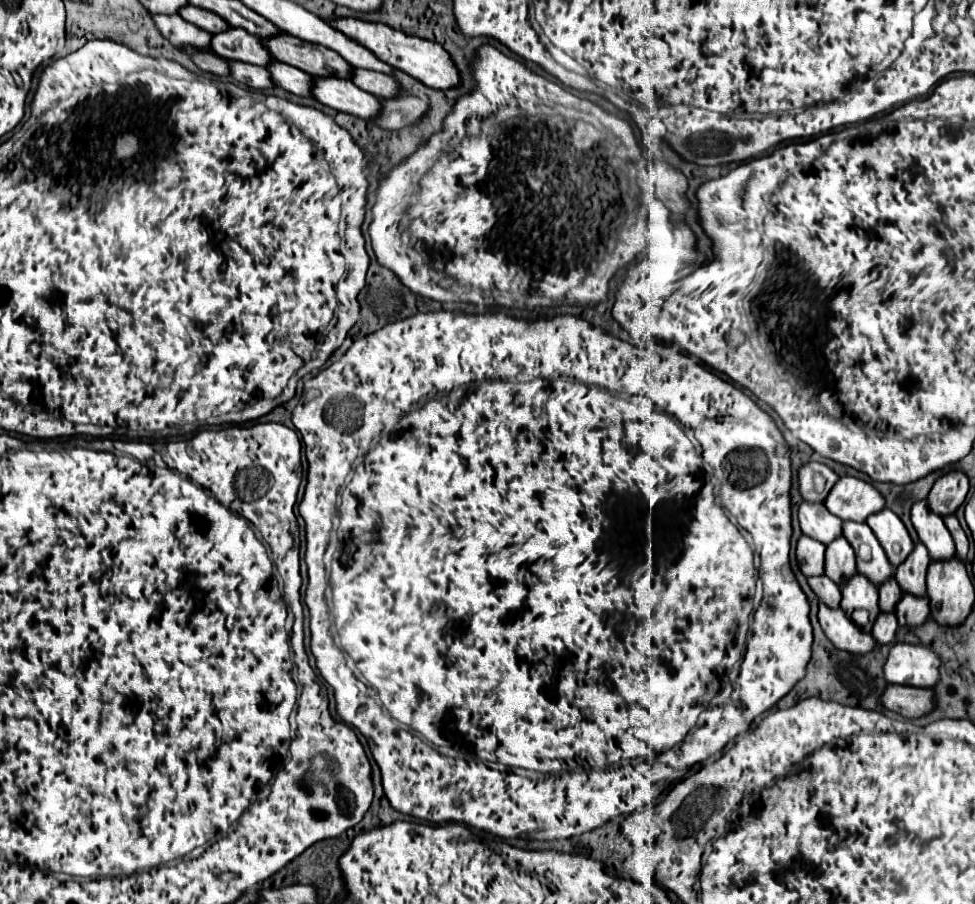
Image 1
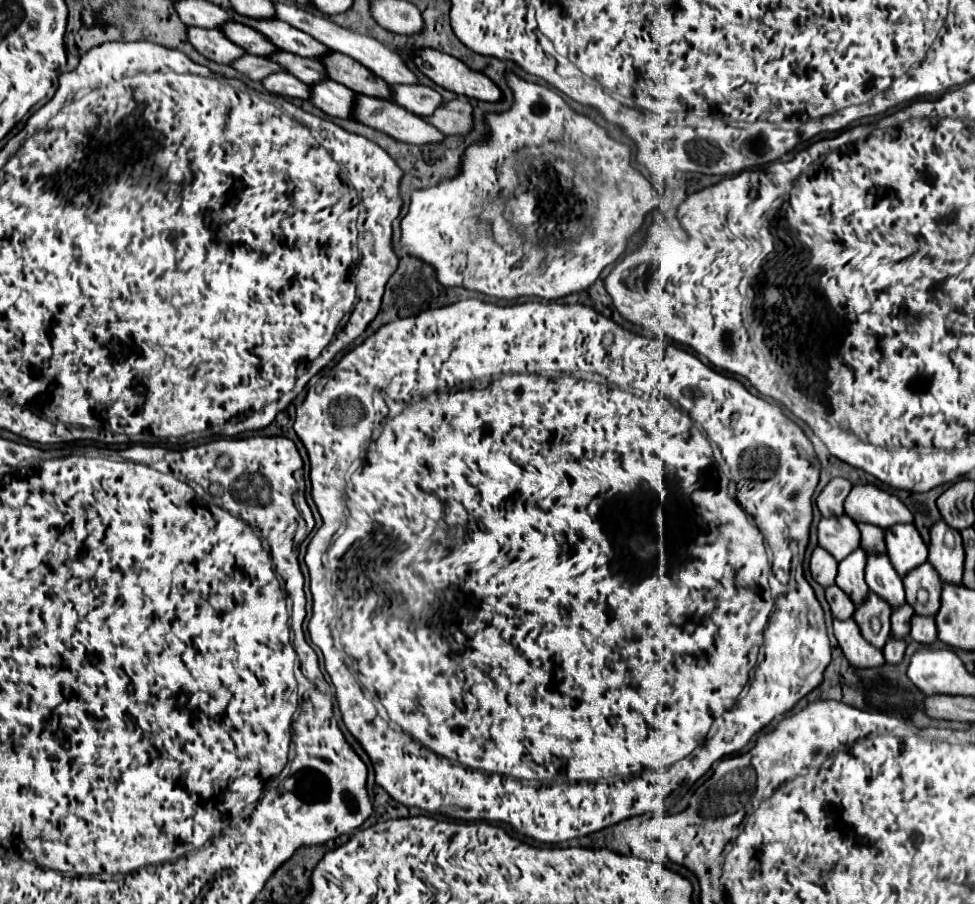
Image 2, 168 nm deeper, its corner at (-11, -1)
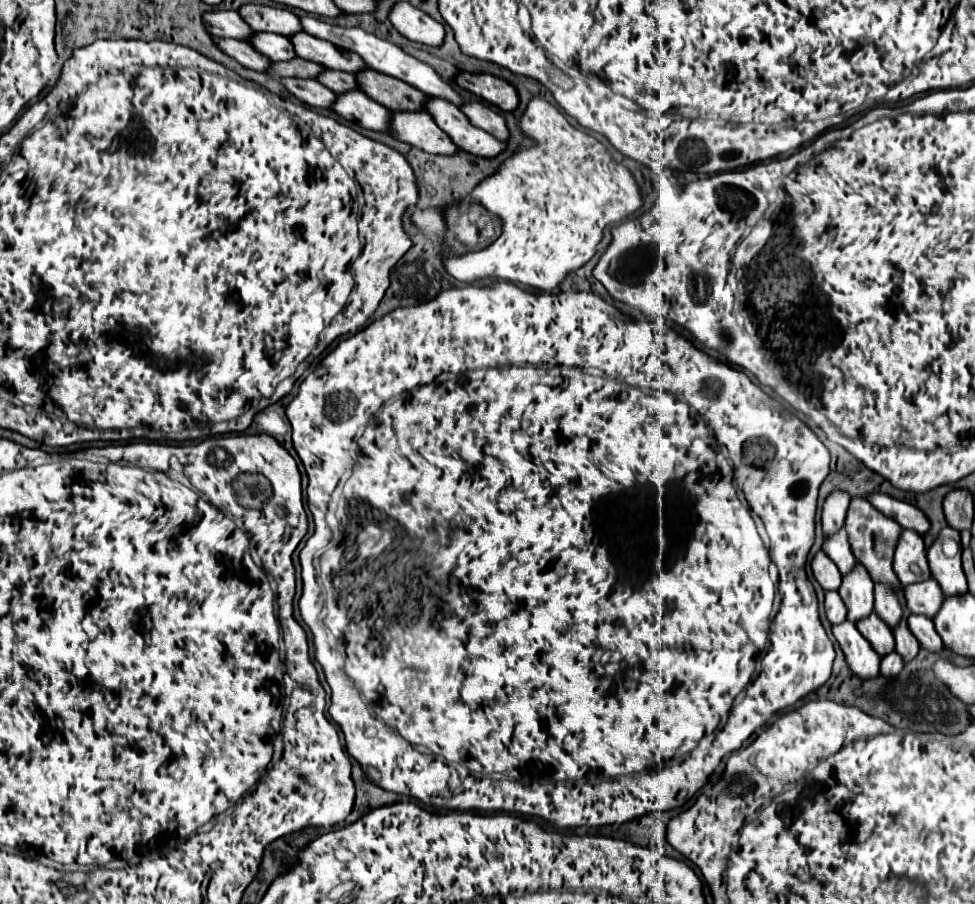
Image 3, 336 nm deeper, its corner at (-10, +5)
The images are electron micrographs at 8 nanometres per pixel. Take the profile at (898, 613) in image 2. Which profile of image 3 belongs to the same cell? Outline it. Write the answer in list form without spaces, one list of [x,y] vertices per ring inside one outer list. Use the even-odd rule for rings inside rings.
[[[901,619],[901,623],[893,629],[893,635],[895,635],[895,651],[899,651],[899,655],[903,655],[903,661],[909,663],[919,651],[919,641],[911,635],[905,619]]]

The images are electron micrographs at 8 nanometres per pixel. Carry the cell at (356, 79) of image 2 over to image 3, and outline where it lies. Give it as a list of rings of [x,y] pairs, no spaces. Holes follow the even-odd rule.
[[[367,69],[363,73],[357,73],[357,79],[363,87],[363,91],[389,111],[423,111],[427,95],[423,95],[419,89],[393,79],[389,75],[383,75],[379,71]]]

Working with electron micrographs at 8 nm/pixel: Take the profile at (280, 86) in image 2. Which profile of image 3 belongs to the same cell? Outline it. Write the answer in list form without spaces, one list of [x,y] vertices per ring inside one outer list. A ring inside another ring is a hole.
[[[283,79],[283,85],[297,97],[301,99],[303,103],[307,103],[309,107],[321,107],[321,109],[331,109],[337,95],[323,87],[319,81],[313,81],[313,79]]]

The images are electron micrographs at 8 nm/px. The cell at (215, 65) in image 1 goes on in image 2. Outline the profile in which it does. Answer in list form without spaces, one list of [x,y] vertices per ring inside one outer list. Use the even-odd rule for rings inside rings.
[[[246,53],[244,57],[240,57],[240,61],[232,61],[230,63],[232,69],[236,69],[238,73],[246,75],[252,81],[262,81],[266,75],[280,71],[280,65],[264,59],[264,57],[252,57],[250,53]]]

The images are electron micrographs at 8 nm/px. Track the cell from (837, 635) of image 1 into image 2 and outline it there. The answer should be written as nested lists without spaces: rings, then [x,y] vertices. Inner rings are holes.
[[[834,619],[834,635],[838,639],[840,649],[844,651],[846,659],[854,665],[854,667],[880,667],[884,665],[884,655],[882,649],[876,649],[874,645],[870,645],[854,619]]]

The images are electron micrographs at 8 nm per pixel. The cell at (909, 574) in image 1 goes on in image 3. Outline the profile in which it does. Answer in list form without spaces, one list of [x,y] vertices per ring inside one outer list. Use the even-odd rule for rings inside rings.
[[[927,579],[923,583],[907,585],[905,587],[905,599],[907,599],[907,607],[915,615],[927,615],[929,619],[933,619],[939,613],[939,607],[941,607],[945,597],[943,597],[937,581]]]

